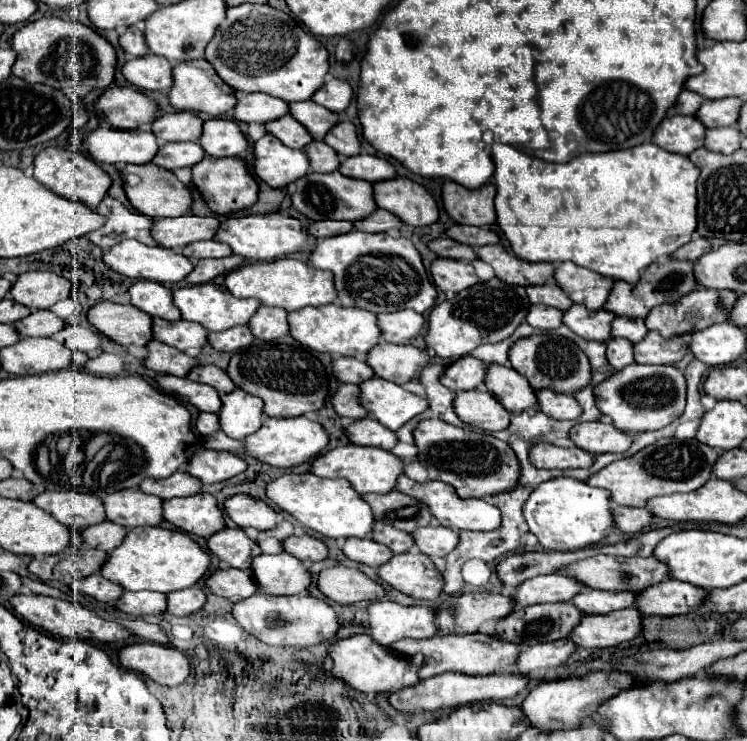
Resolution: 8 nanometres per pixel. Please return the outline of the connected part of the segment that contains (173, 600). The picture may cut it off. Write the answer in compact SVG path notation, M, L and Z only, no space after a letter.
M199 587L167 593L167 611L171 611L177 617L197 613L205 603L207 603L207 595Z

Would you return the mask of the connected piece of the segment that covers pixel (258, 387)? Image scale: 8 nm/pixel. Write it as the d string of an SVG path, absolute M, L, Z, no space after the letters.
M253 343L231 357L227 373L239 389L265 401L263 413L269 417L299 417L309 411L319 411L329 397L329 377L323 363L301 345Z

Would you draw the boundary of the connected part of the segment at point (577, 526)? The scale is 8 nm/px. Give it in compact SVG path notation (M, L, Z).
M557 477L557 479L549 479L545 483L541 483L539 487L535 487L527 499L527 503L523 505L523 515L527 519L527 525L531 529L531 533L537 535L539 543L549 549L549 551L577 551L577 549L585 549L591 547L599 541L603 541L609 533L609 529L613 527L613 513L609 507L611 501L611 493L599 487L591 487L581 479L573 479L573 477Z

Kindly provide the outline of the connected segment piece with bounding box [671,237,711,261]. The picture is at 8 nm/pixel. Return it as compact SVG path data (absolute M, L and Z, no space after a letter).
M697 239L697 241L689 241L685 247L679 247L671 257L673 259L689 259L689 261L697 261L701 255L711 251L711 243L707 239Z

